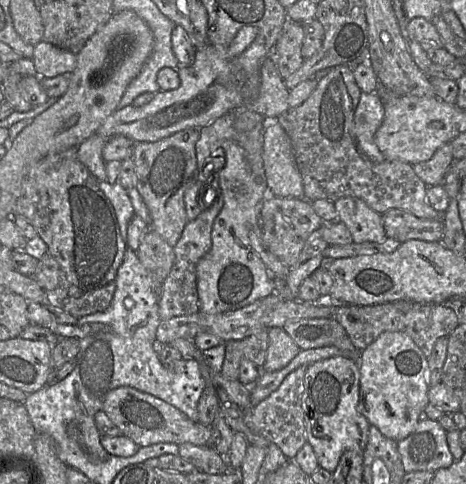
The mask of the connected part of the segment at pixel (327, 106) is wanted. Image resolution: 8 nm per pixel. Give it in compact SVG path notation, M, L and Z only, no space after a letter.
M334 66L304 103L289 108L277 118L291 140L302 176L304 198L310 202L318 199L335 202L343 197L355 197L381 215L390 209L402 209L418 218L442 218L428 203L428 186L415 174L412 165L390 160L373 163L359 151L354 135L354 113L361 94L353 67Z

